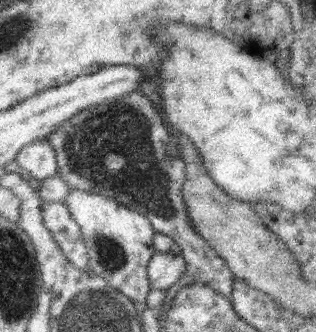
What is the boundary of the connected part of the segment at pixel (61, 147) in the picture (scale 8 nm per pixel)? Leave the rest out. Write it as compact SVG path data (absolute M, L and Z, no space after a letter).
M134 91L73 114L47 134L45 140L56 151L57 173L68 186L113 198L143 214L155 232L175 240L181 248L181 257L186 260L187 272L175 282L174 290L202 283L230 300L235 276L225 260L198 234L186 212L181 194L185 164L178 157L175 135L164 126L156 104Z

